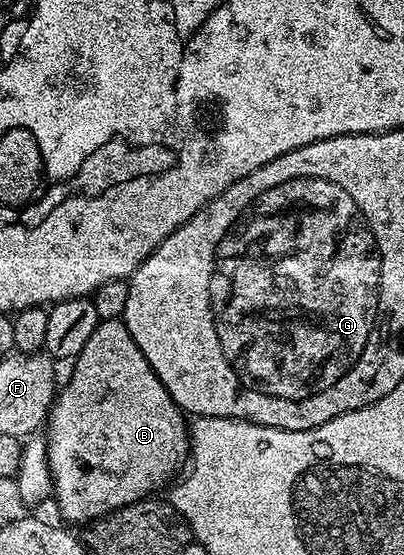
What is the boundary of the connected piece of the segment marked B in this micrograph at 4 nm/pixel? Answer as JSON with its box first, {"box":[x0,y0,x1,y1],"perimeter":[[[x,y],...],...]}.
{"box":[46,320,190,527],"perimeter":[[[101,320],[100,326],[94,331],[94,335],[90,335],[90,340],[87,341],[86,347],[82,347],[82,351],[71,362],[71,365],[72,374],[69,375],[68,382],[65,385],[63,382],[59,386],[56,400],[52,403],[52,410],[49,411],[46,422],[46,430],[48,429],[48,433],[46,432],[48,469],[52,473],[52,493],[58,503],[58,507],[61,509],[63,520],[69,526],[77,527],[76,525],[78,525],[78,527],[84,527],[89,522],[96,521],[107,513],[118,511],[120,508],[134,504],[136,501],[151,498],[155,494],[152,493],[155,489],[162,488],[161,490],[163,490],[185,468],[186,462],[189,460],[190,425],[180,406],[174,403],[174,399],[166,391],[162,379],[158,379],[158,375],[150,367],[146,355],[142,355],[138,343],[134,343],[134,339],[124,325],[123,320]]]}

